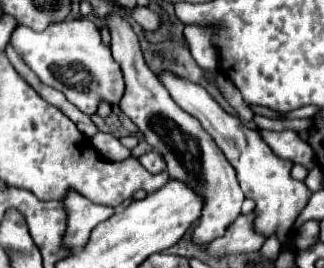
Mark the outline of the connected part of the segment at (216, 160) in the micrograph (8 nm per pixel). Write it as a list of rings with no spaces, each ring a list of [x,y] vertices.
[[[110,16],[108,26],[112,34],[110,50],[114,60],[120,62],[124,82],[126,82],[126,90],[120,100],[120,110],[138,126],[144,142],[164,156],[168,164],[170,180],[182,180],[196,194],[200,194],[200,198],[204,200],[204,208],[196,228],[192,230],[192,242],[198,246],[210,244],[214,238],[224,236],[226,228],[240,216],[244,194],[240,190],[236,170],[224,158],[222,150],[214,144],[212,136],[204,132],[204,128],[198,124],[198,120],[194,120],[194,116],[186,114],[170,98],[170,94],[162,88],[160,80],[146,66],[140,52],[138,36],[130,28],[130,24],[124,18]]]

